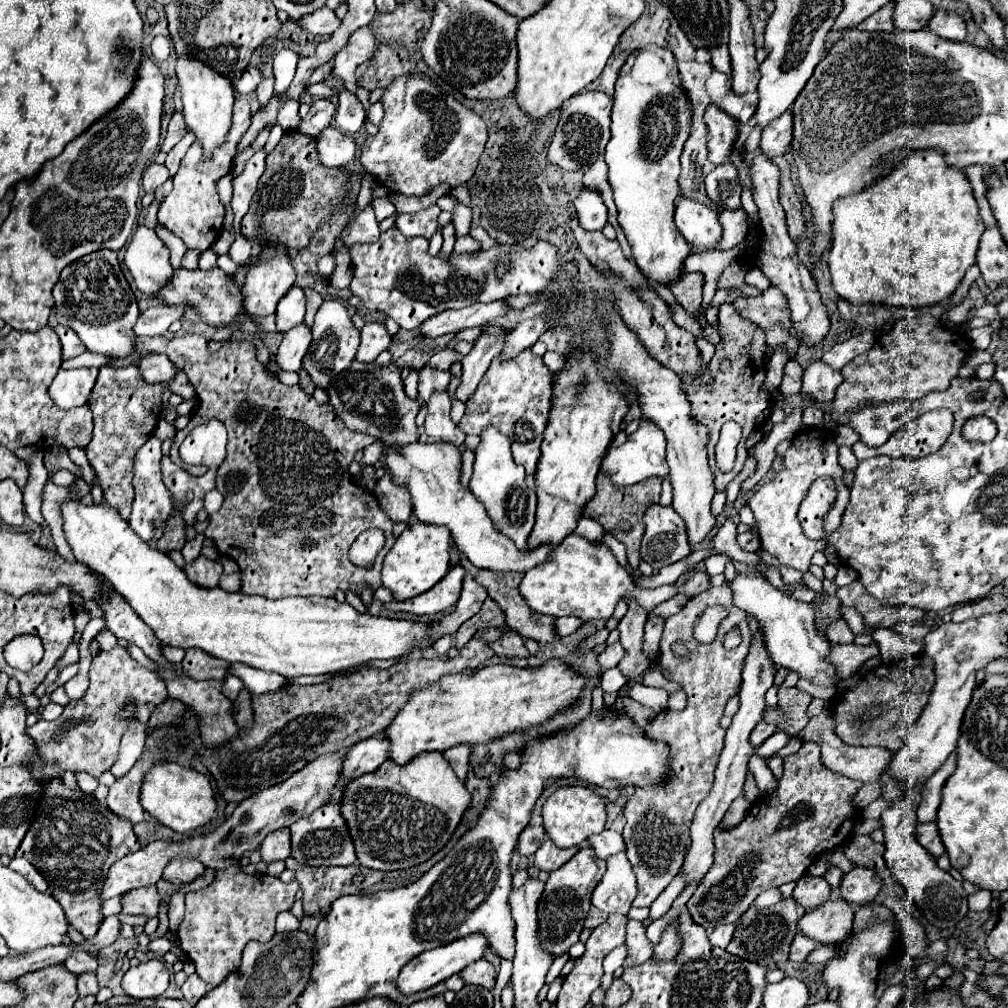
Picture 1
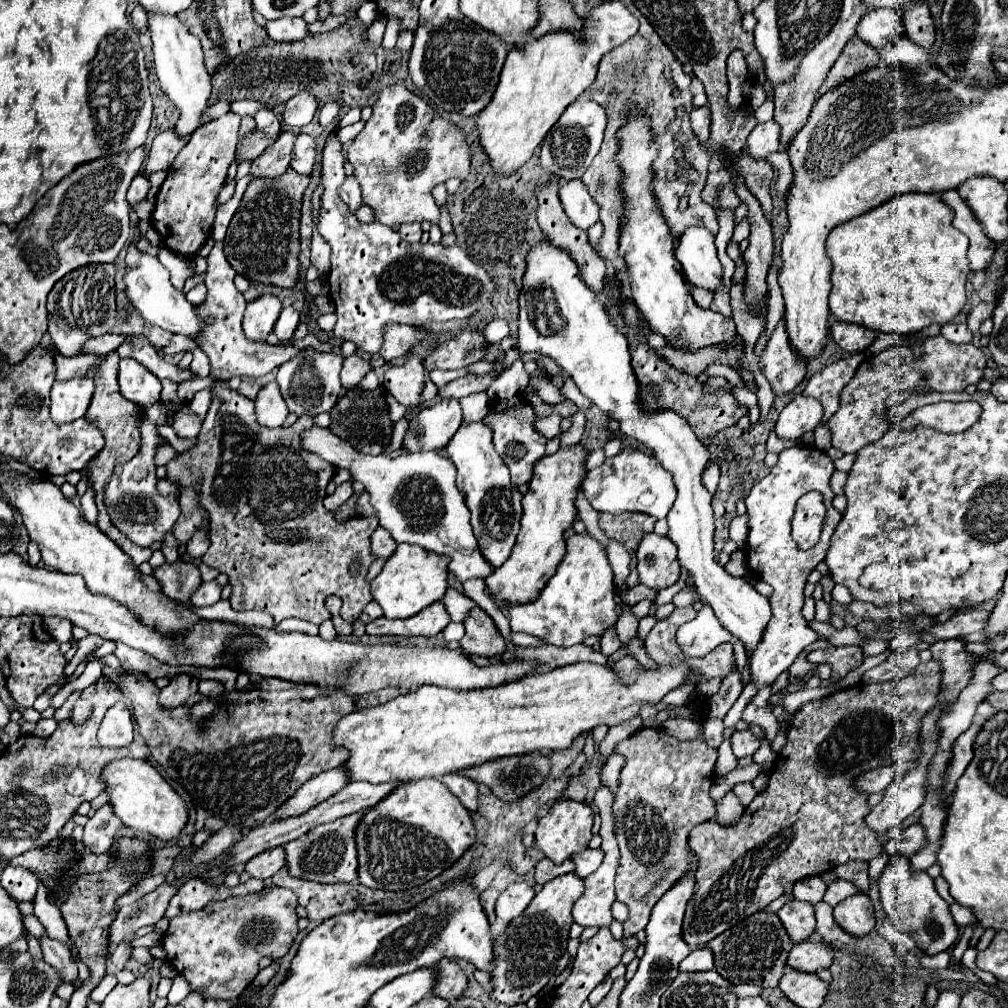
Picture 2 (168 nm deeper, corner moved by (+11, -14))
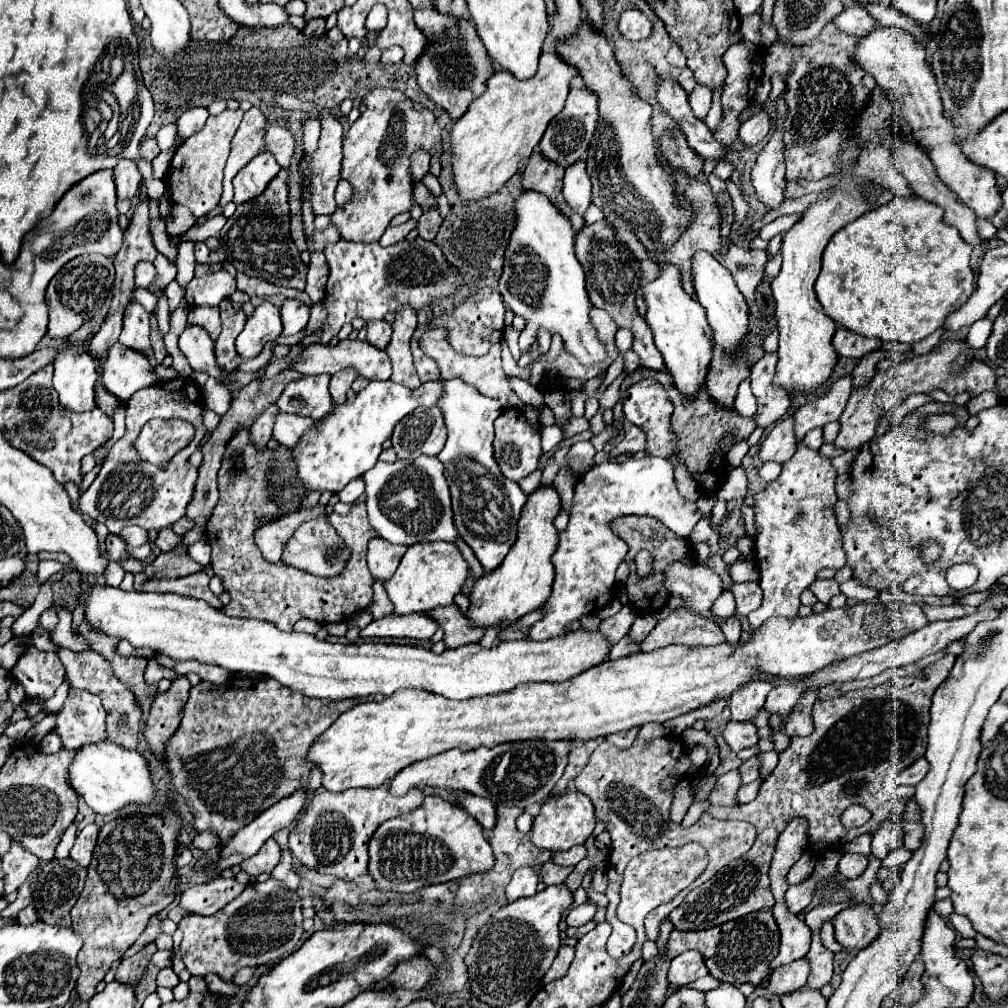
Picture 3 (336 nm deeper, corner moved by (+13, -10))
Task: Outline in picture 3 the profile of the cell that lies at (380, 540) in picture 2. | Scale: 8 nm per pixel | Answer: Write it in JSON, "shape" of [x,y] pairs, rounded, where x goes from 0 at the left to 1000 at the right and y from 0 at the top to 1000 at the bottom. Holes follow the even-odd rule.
{"shape":[[[376,533],[368,535],[364,559],[366,559],[366,566],[368,566],[370,574],[376,574],[378,578],[388,574],[388,570],[392,568],[402,547],[404,547],[404,543],[400,543],[400,541],[390,541],[390,539],[384,539],[382,535],[376,535]]]}

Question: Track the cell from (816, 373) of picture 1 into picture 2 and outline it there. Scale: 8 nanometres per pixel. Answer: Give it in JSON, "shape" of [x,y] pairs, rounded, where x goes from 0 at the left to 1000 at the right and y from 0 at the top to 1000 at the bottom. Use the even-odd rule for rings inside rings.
{"shape":[[[793,390],[775,408],[769,428],[775,436],[793,436],[797,430],[807,428],[811,422],[814,422],[814,416],[814,400],[811,400],[807,394]]]}

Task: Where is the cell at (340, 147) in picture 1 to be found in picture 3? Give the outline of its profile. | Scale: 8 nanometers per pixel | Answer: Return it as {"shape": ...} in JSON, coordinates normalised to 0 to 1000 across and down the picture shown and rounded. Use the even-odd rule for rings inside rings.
{"shape":[[[265,122],[263,124],[263,144],[259,148],[259,152],[269,152],[273,154],[273,160],[283,168],[287,166],[289,162],[289,156],[291,156],[291,148],[293,148],[293,138],[291,134],[281,128],[279,124],[275,122]]]}

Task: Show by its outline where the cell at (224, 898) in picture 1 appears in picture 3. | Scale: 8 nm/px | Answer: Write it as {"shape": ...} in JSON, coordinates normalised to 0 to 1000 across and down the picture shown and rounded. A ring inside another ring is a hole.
{"shape":[[[267,872],[263,876],[249,876],[235,892],[231,892],[227,898],[223,898],[219,904],[215,904],[209,910],[201,908],[188,908],[178,916],[178,922],[182,924],[180,934],[180,949],[184,959],[189,967],[205,967],[213,965],[221,973],[229,973],[231,967],[239,959],[257,959],[265,955],[275,955],[289,947],[295,939],[295,936],[301,930],[301,906],[299,906],[299,892],[293,884],[287,884],[281,880],[281,876]]]}

